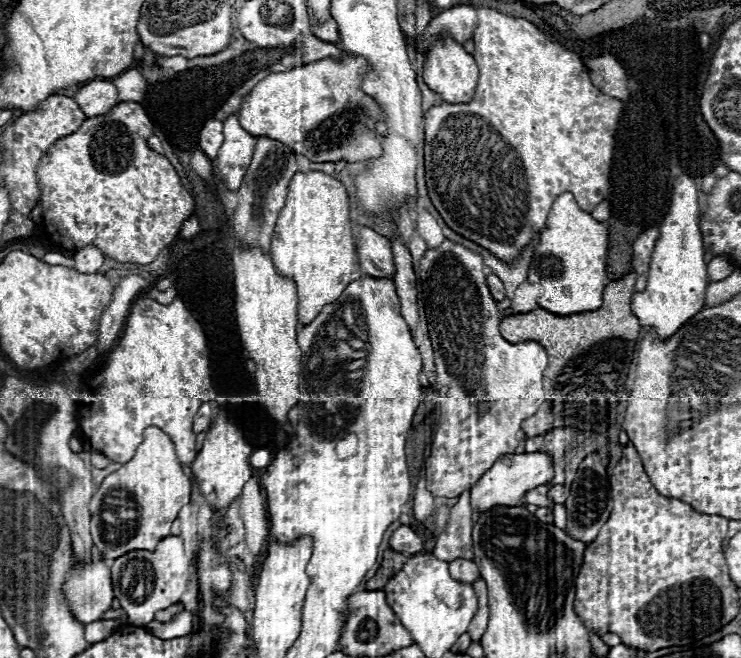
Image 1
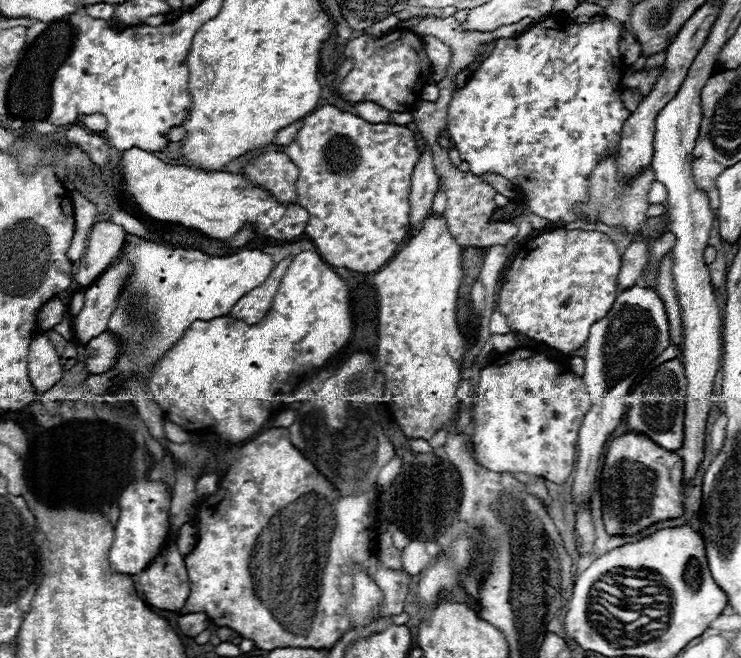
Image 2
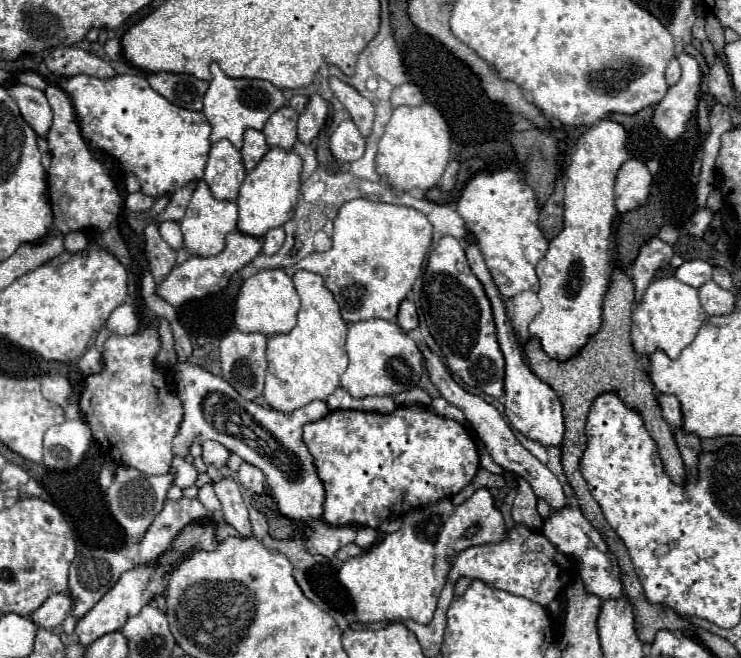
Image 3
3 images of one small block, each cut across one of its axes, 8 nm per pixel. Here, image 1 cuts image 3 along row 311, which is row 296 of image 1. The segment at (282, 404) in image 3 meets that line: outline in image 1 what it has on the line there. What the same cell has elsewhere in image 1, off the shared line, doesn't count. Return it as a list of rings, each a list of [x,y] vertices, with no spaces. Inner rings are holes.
[[[296,172],[288,186],[286,206],[278,214],[270,256],[280,274],[298,284],[298,320],[310,324],[324,306],[336,302],[356,270],[350,200],[344,184],[324,172]]]

